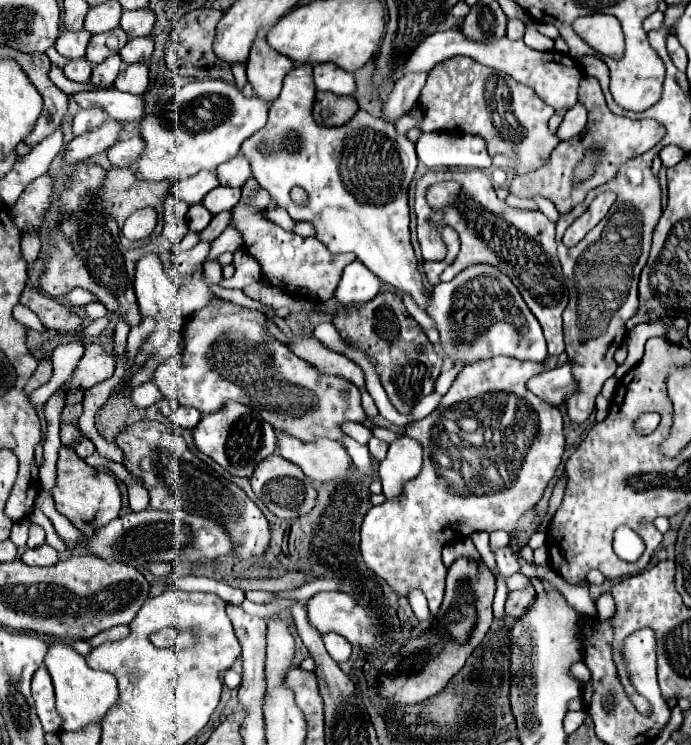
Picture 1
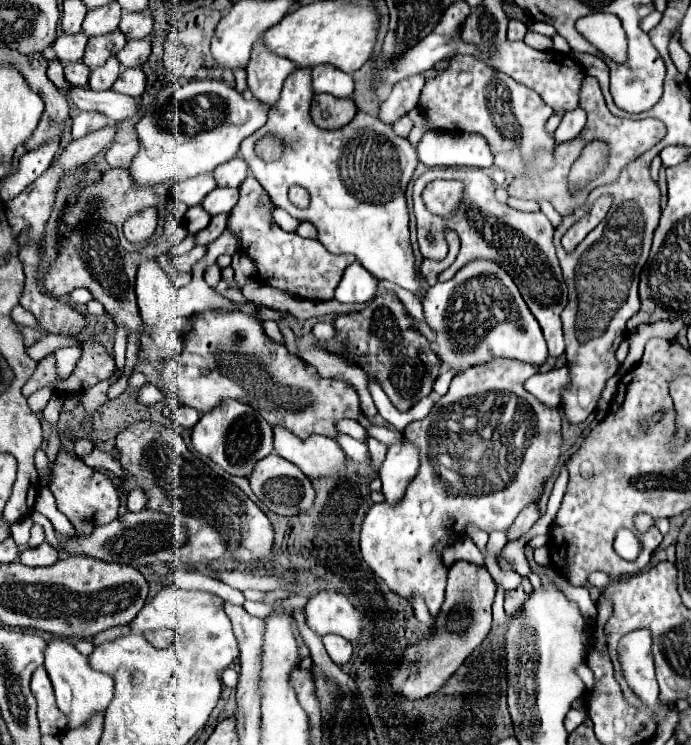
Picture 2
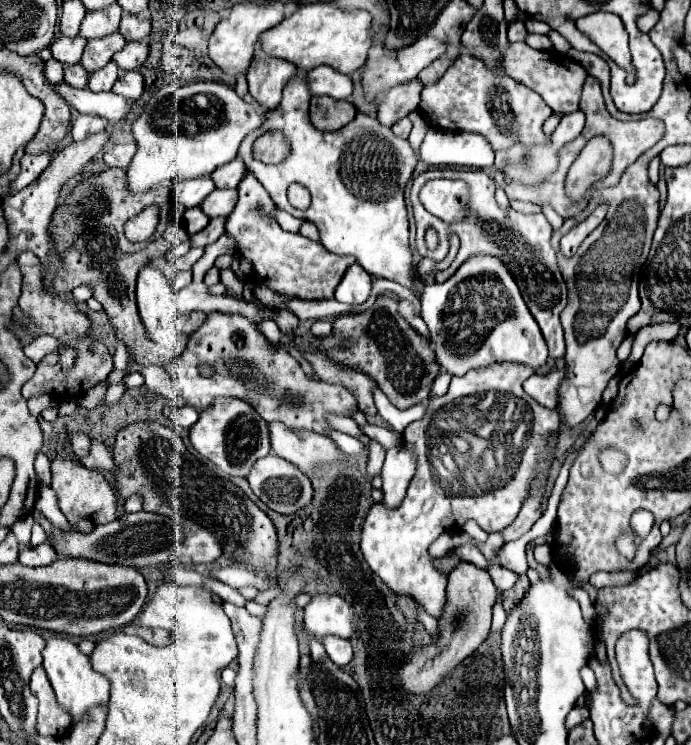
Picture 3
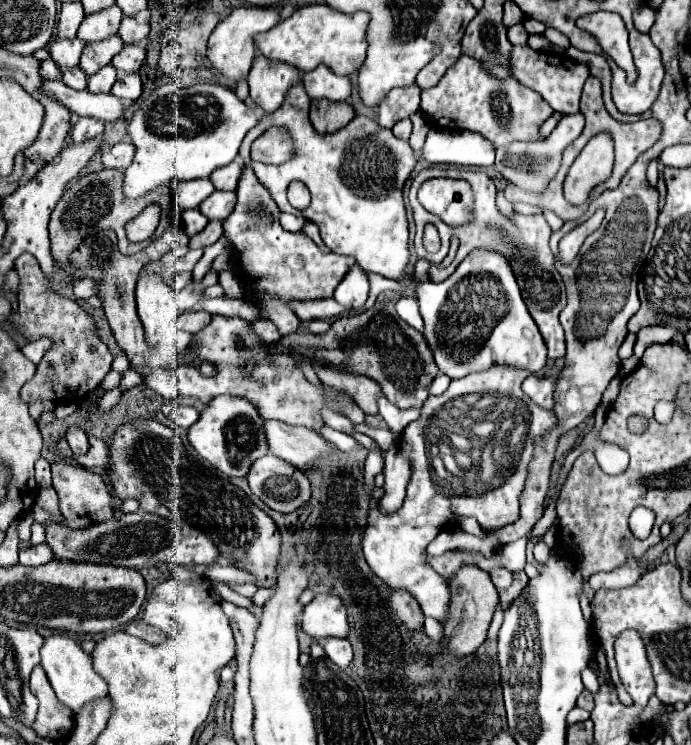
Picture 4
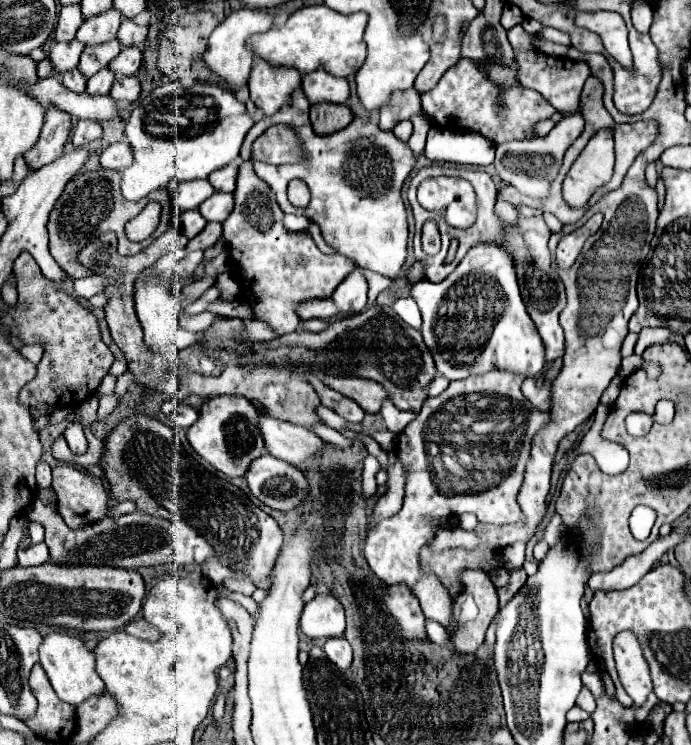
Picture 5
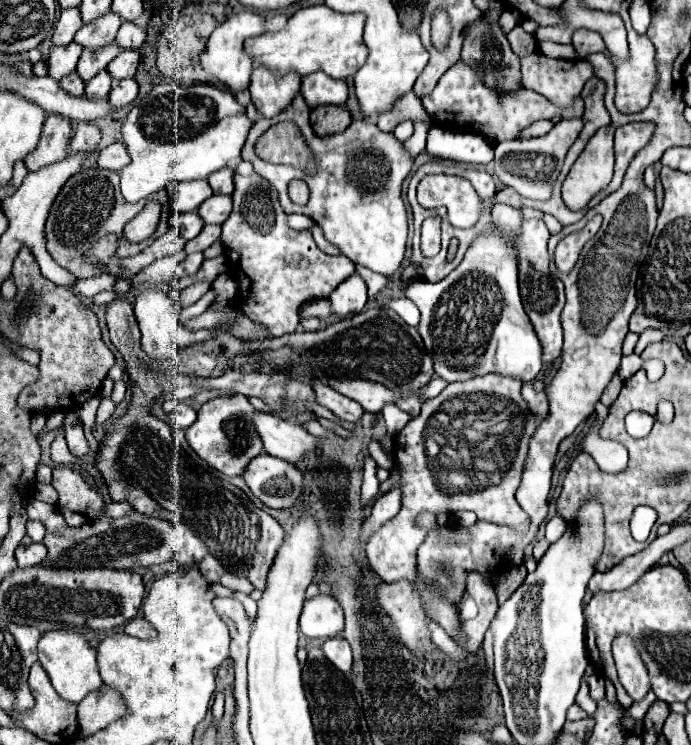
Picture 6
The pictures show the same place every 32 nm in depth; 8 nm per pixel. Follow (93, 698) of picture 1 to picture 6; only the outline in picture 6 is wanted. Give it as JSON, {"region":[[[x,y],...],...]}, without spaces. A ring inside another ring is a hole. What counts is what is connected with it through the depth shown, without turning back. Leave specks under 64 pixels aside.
{"region":[[[60,628],[44,632],[38,642],[38,662],[44,666],[52,680],[52,686],[64,700],[80,702],[88,692],[98,690],[102,686],[96,662],[96,648],[92,648],[88,638],[78,630]]]}

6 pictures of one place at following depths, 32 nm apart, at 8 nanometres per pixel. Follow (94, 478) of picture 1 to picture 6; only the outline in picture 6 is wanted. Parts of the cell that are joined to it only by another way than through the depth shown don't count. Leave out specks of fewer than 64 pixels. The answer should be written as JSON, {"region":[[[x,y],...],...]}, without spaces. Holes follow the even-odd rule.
{"region":[[[56,466],[52,470],[51,484],[60,494],[58,512],[70,526],[80,526],[100,518],[104,506],[102,494],[92,490],[78,472],[66,466]]]}

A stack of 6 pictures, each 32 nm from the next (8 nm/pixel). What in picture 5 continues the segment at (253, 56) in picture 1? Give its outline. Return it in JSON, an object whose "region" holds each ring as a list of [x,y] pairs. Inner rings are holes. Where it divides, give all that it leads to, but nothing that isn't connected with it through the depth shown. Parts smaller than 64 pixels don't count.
{"region":[[[254,64],[248,88],[250,98],[266,116],[276,114],[288,104],[292,92],[300,88],[300,72],[290,68],[272,68],[268,64]]]}

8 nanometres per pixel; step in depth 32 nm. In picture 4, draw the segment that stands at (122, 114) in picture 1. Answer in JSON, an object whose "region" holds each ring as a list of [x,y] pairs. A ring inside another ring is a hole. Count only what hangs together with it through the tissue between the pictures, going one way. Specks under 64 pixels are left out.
{"region":[[[44,80],[40,86],[40,92],[54,98],[76,116],[88,116],[88,118],[112,122],[112,120],[118,120],[124,112],[124,102],[112,96],[110,92],[108,94],[92,94],[88,90],[78,92],[68,88],[60,80]]]}

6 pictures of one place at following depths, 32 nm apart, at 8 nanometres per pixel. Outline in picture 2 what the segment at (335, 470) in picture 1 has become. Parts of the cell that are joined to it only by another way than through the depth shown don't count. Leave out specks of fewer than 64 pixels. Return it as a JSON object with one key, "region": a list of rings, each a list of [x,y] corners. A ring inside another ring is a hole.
{"region":[[[272,426],[274,432],[274,452],[284,460],[296,464],[308,478],[328,476],[332,470],[344,466],[346,454],[340,450],[338,442],[326,436],[298,438],[284,426]]]}

